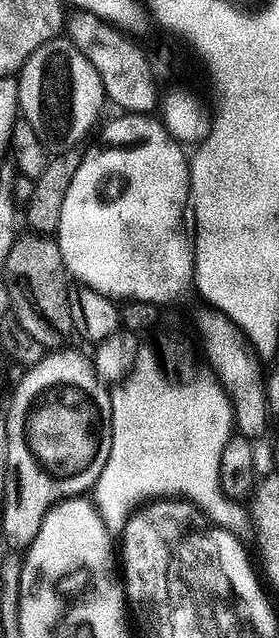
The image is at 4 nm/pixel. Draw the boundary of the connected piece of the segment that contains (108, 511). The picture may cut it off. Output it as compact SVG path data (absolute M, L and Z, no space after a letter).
M150 361L147 365L135 363L129 369L128 374L120 381L110 395L110 406L112 407L112 419L110 426L112 427L112 443L108 451L108 463L104 463L104 471L100 471L100 479L96 479L92 490L92 500L95 508L98 509L100 519L104 523L104 527L112 535L121 534L122 528L128 523L128 519L134 513L137 513L139 508L155 499L181 499L189 501L190 504L195 505L201 513L204 514L207 521L218 525L222 529L229 529L231 531L237 530L237 525L244 521L244 513L237 509L238 505L233 500L227 497L221 487L221 463L224 454L227 452L227 445L231 441L232 434L235 432L234 428L234 412L232 407L228 404L228 398L222 386L218 384L217 380L209 379L210 381L194 381L191 385L177 385L174 381L169 381L168 378L162 374L162 369L156 362Z

